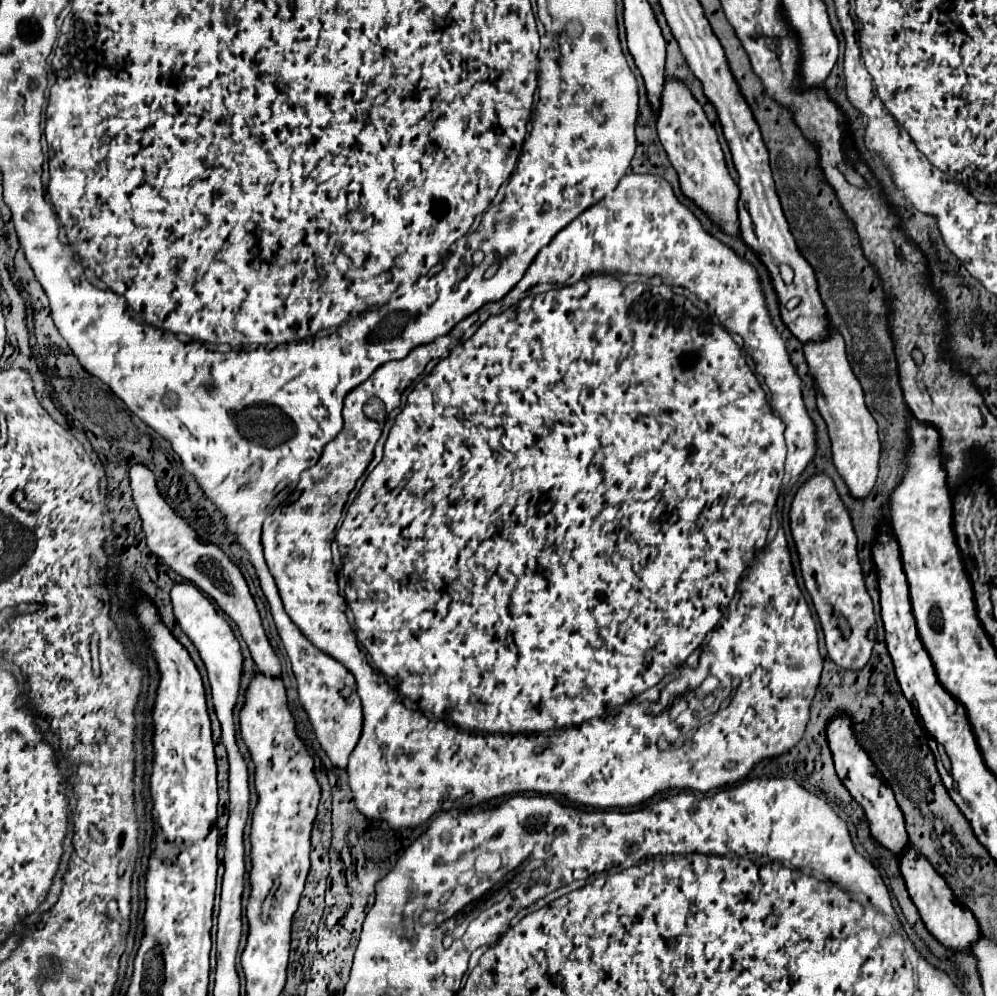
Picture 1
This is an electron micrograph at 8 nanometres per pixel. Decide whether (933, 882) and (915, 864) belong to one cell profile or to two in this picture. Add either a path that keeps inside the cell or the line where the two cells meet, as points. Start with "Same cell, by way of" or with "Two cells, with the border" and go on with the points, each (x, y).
Same cell, by way of (921, 875)

